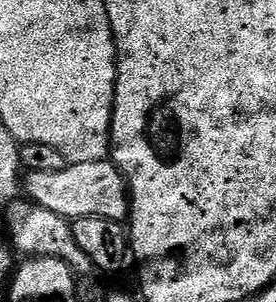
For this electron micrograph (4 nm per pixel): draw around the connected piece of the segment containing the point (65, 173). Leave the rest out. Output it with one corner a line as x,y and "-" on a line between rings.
109,160
74,162
66,164
59,172
28,171
23,178
23,190
34,206
42,206
70,220
99,216
103,220
124,223
129,217
131,191
127,179

